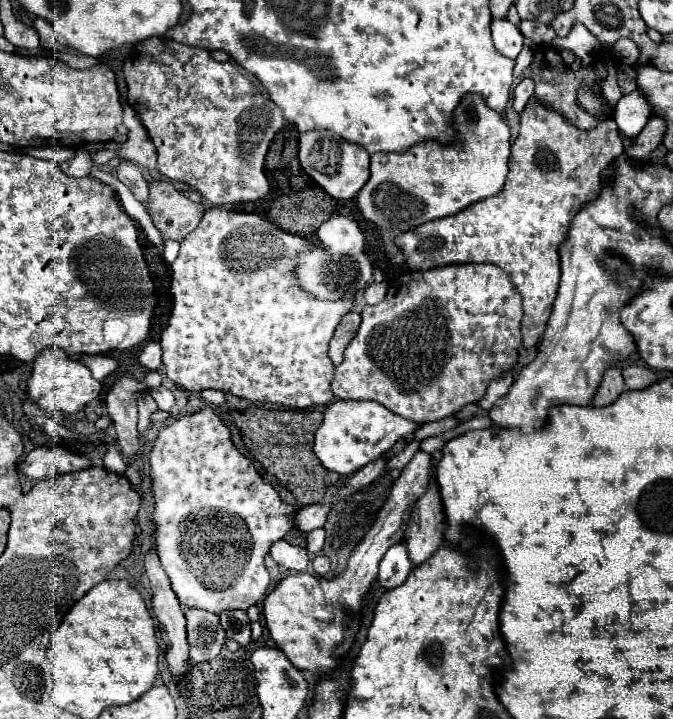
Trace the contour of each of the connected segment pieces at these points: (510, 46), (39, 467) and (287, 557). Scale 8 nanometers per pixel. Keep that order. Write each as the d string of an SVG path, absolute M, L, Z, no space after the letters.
M493 19L493 41L495 49L501 51L505 57L515 59L523 47L523 35L515 25L511 25L507 19Z
M63 446L37 447L17 465L19 473L25 475L27 479L33 479L33 481L63 475L63 473L81 471L85 467L89 467L89 459L75 455Z
M284 539L275 542L271 547L271 557L277 561L277 565L283 565L294 572L302 572L309 565L309 555L306 548L295 546Z

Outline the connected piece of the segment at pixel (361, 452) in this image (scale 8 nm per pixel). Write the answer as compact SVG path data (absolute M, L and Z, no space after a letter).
M333 401L323 411L323 421L315 433L315 455L321 465L339 475L351 475L375 461L383 453L387 453L399 439L411 435L419 429L419 425L411 419L399 417L389 409L381 407L377 401Z

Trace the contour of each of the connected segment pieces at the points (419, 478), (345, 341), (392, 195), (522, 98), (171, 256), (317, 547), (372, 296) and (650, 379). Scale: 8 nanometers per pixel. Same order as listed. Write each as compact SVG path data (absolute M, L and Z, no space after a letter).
M418 450L407 467L401 471L401 477L395 481L395 487L381 507L375 523L361 539L361 543L353 549L349 557L349 565L343 573L333 579L315 577L309 573L295 573L283 579L273 593L267 595L263 613L267 621L267 629L275 641L275 645L289 657L289 661L299 671L311 673L329 673L341 665L343 655L347 655L359 633L359 611L363 605L363 597L369 591L371 583L377 579L379 561L387 553L387 549L403 539L405 525L409 521L409 513L417 499L427 491L431 477L433 455Z
M349 311L341 319L341 323L337 325L335 335L333 335L331 343L329 343L329 357L331 357L333 365L339 365L343 361L343 353L345 353L347 345L351 343L351 339L355 337L359 325L361 325L361 315L355 313L355 311Z
M465 95L455 111L455 133L457 143L449 147L427 141L409 149L409 153L371 155L371 177L357 195L361 215L377 227L405 233L495 195L505 183L511 149L503 115L493 113L483 97Z
M525 77L517 87L515 87L515 91L513 91L513 107L515 107L515 111L517 113L521 113L523 111L523 105L531 99L531 95L533 95L533 81L529 79L529 77Z
M161 235L161 241L163 241L163 245L165 245L165 249L163 249L165 261L167 261L167 263L173 263L173 261L177 259L177 255L179 255L179 241L169 239L167 235Z
M315 529L309 533L309 553L319 553L325 543L325 529Z
M383 281L383 283L371 283L371 285L365 289L365 301L367 301L369 305L377 305L377 303L383 301L385 293L387 293L387 283L385 283L385 281Z
M641 365L625 367L623 377L625 377L627 389L645 389L657 381L657 375L653 371L649 371L649 367L641 367Z

